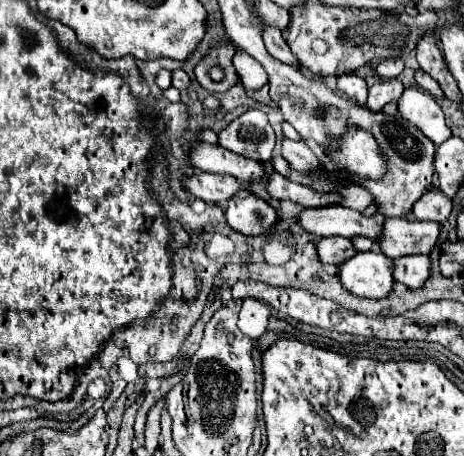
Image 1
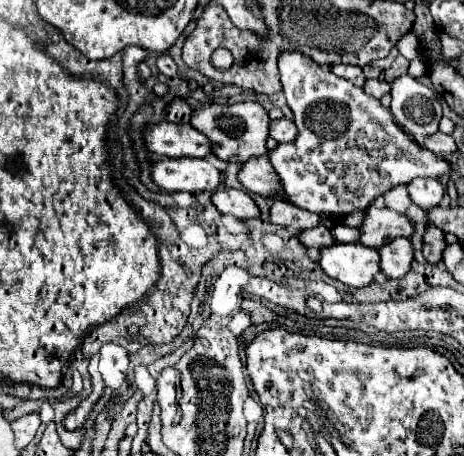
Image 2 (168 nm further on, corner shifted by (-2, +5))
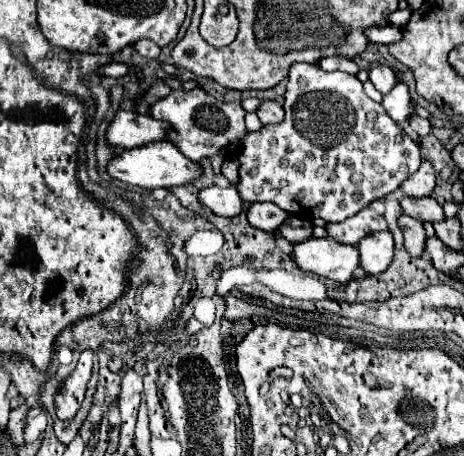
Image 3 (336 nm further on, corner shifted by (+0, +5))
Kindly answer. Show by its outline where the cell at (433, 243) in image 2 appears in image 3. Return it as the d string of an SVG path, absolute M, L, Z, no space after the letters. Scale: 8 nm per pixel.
M401 214L397 218L397 224L401 226L403 230L403 238L405 238L405 250L411 254L411 256L421 256L423 254L423 244L425 244L425 230L423 230L423 224L407 214Z

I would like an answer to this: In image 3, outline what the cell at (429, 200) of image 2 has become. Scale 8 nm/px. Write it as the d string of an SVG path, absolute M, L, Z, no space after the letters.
M421 160L421 166L417 172L413 172L403 184L401 190L407 196L429 196L435 188L435 170L429 160Z

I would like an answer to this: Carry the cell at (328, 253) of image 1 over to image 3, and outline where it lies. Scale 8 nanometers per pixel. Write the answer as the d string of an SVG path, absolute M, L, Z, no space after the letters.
M289 216L289 220L285 220L277 230L289 242L301 242L301 240L307 240L311 236L311 226L313 224L307 218Z

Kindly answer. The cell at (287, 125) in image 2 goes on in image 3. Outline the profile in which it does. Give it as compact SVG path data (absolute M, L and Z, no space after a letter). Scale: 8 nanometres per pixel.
M261 100L257 108L257 116L263 124L277 124L283 120L283 108L277 100Z

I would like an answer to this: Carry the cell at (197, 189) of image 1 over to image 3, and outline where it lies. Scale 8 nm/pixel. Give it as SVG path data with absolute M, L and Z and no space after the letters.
M159 140L159 142L149 142L137 148L129 148L119 152L117 156L113 156L107 164L107 174L115 180L127 182L131 186L139 186L145 190L151 188L171 188L171 186L179 186L179 184L189 184L193 178L197 178L201 174L201 168L197 162L187 160L177 146L173 146L167 140Z

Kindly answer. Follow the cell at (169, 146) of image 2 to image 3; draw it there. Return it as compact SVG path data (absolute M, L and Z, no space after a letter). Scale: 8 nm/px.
M119 110L107 126L105 136L111 148L133 148L137 144L147 144L149 140L167 138L167 130L169 124L159 122L147 114Z

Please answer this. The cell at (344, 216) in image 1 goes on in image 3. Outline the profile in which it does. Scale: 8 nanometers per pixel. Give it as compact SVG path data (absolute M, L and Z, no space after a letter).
M257 202L257 204L251 204L249 210L247 210L247 220L253 228L259 228L263 232L273 232L277 230L285 218L289 214L281 208L277 208L275 204L267 204L267 202Z

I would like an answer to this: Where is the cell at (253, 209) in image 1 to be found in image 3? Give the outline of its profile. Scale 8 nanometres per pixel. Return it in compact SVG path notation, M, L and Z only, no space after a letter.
M235 186L203 188L199 192L199 202L217 216L237 216L243 210L243 200L237 196Z

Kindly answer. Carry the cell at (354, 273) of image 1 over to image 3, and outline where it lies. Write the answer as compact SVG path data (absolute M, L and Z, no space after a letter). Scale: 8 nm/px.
M309 238L305 242L293 244L293 262L303 270L311 272L329 280L335 280L339 284L345 284L345 280L353 278L353 270L357 268L357 248L341 244L333 238Z

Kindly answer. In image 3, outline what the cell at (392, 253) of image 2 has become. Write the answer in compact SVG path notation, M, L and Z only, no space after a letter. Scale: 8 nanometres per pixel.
M387 230L367 234L357 242L357 250L359 250L359 266L367 274L379 274L391 264L393 236Z

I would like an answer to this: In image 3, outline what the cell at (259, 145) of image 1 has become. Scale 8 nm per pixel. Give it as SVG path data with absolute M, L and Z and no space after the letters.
M199 86L189 92L173 90L167 98L157 100L149 108L149 114L157 120L165 120L171 124L167 132L167 140L177 148L181 148L181 152L193 162L209 158L219 150L227 150L229 154L237 152L241 136L247 132L245 110L241 108L239 102L229 102L229 104L221 102Z

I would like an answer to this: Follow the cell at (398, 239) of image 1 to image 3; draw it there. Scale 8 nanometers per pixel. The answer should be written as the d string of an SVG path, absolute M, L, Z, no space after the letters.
M363 208L361 212L357 212L341 224L327 224L325 230L331 238L335 238L341 244L357 244L357 240L361 240L361 236L369 232L387 230L387 224L385 218L379 216L373 208Z

